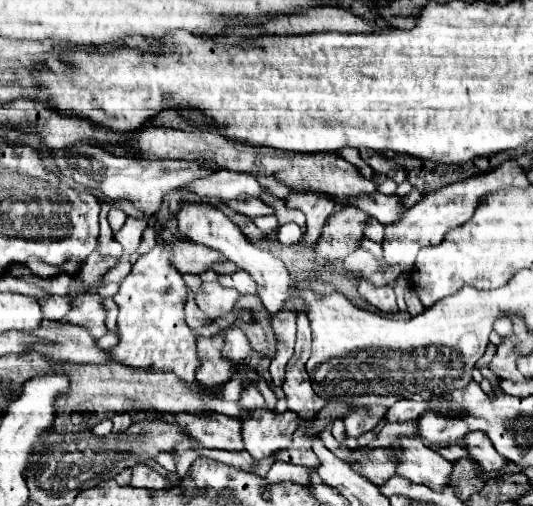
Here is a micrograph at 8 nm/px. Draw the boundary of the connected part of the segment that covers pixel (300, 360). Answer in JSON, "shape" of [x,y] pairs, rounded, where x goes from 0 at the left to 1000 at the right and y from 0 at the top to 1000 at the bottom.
{"shape":[[[570,615],[559,619],[555,642],[555,686],[548,709],[537,721],[537,753],[529,769],[540,808],[563,816],[570,828],[585,828],[612,800],[612,792],[585,769],[582,741],[570,729],[582,706],[582,634]]]}

